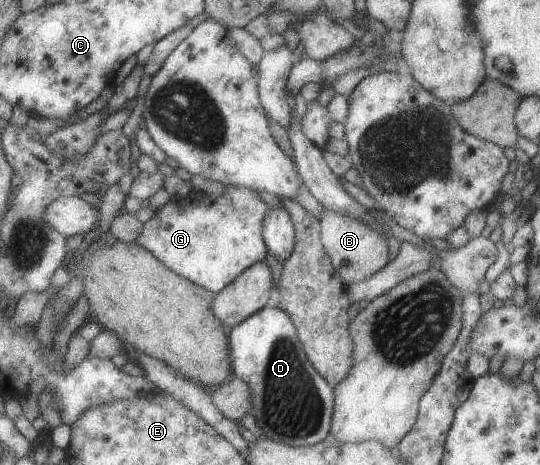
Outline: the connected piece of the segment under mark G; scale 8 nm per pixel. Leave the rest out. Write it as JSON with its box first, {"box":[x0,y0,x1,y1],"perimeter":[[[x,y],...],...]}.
{"box":[137,186,270,294],"perimeter":[[[242,186],[226,187],[221,196],[192,193],[190,197],[172,198],[166,207],[160,208],[144,224],[137,242],[159,257],[170,269],[190,281],[212,290],[215,294],[226,289],[241,273],[268,257],[267,241],[264,239],[264,220],[270,205],[260,199],[259,192]]]}

